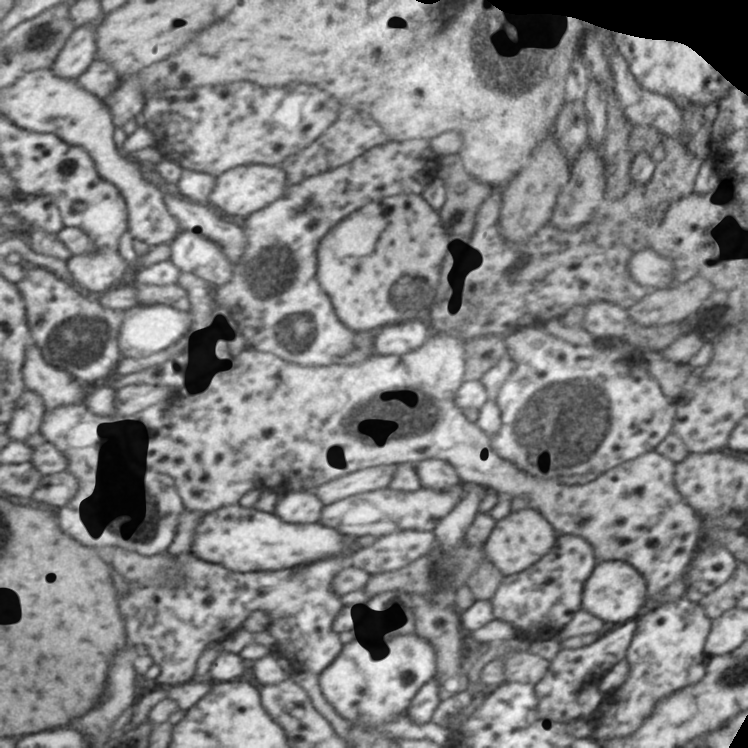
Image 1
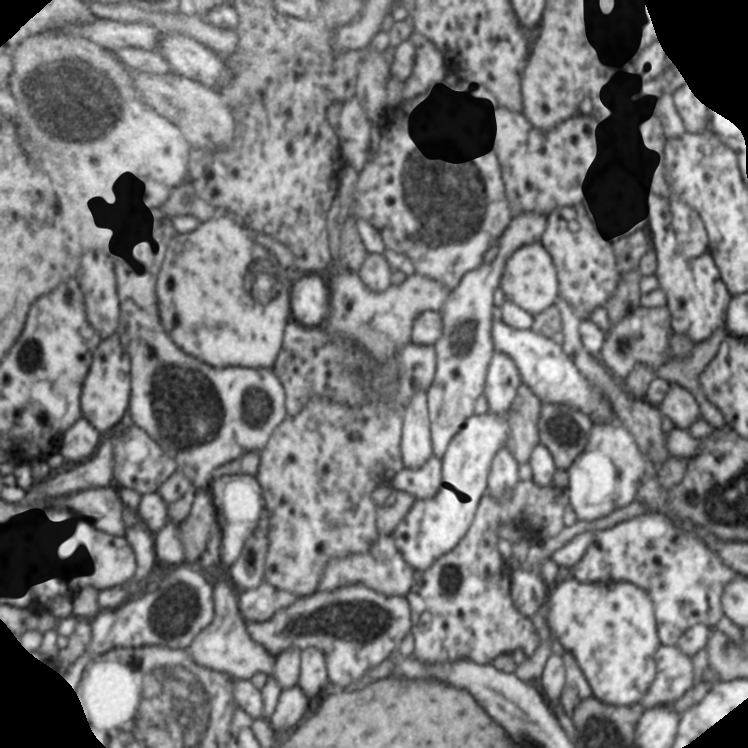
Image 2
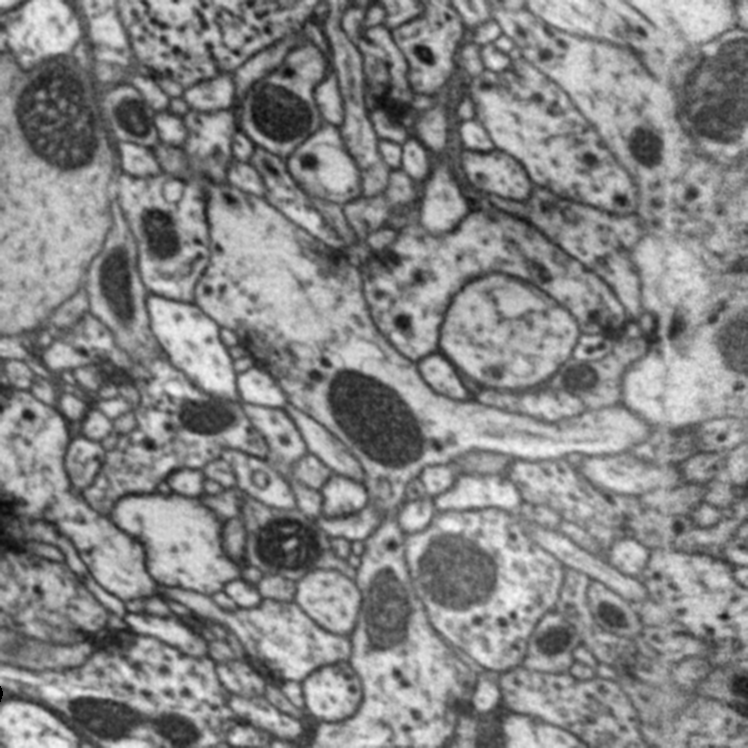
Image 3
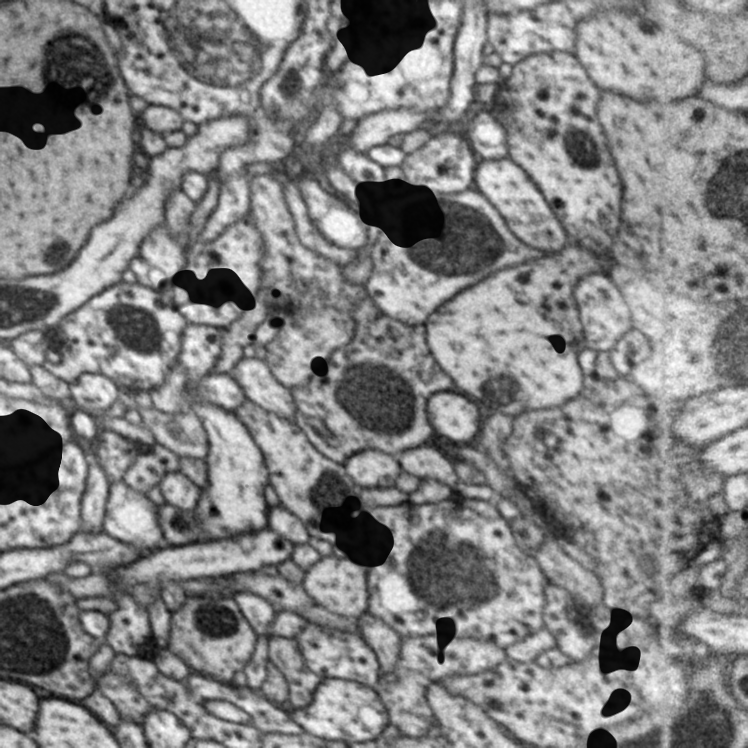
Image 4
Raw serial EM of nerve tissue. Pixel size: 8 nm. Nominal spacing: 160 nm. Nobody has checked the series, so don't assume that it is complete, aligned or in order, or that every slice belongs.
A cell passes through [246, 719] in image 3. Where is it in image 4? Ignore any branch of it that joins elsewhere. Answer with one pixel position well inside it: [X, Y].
[185, 699]

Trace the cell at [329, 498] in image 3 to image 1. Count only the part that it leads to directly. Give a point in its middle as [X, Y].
[437, 475]

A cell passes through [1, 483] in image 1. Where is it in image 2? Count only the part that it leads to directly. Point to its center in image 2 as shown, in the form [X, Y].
[289, 708]

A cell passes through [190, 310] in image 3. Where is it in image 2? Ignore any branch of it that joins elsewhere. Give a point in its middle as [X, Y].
[431, 528]

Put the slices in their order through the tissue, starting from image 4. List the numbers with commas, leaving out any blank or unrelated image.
4, 2, 1, 3

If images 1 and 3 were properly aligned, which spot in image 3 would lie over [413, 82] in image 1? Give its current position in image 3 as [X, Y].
[678, 273]

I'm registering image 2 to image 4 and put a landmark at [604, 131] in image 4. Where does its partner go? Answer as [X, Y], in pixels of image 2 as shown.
[1, 349]

